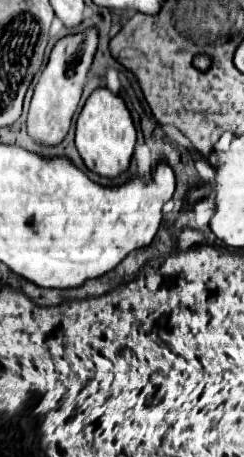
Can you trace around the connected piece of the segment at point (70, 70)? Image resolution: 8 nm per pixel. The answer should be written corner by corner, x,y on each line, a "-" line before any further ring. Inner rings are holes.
89,28
83,34
69,34
55,44
55,48
49,56
49,62
43,68
43,72
35,84
35,92
33,92
33,100
31,100
29,116
27,116
27,132
41,146
57,146
67,136
73,114
79,106
81,86
83,86
87,70
93,62
95,50
97,50
97,30
95,28

